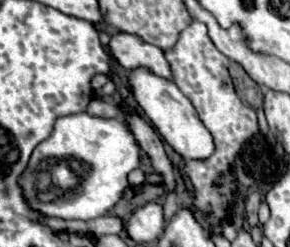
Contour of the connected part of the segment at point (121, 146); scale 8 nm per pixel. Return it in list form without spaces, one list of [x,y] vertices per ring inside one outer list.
[[[87,112],[59,116],[53,124],[51,136],[33,150],[29,166],[27,166],[25,174],[21,176],[21,186],[25,190],[25,198],[27,198],[29,206],[33,206],[33,210],[41,210],[43,214],[53,216],[53,218],[63,218],[63,220],[99,218],[105,212],[109,212],[123,196],[125,188],[129,186],[127,174],[141,166],[139,152],[141,152],[141,148],[139,148],[137,140],[133,138],[129,128],[119,118],[91,116]]]

